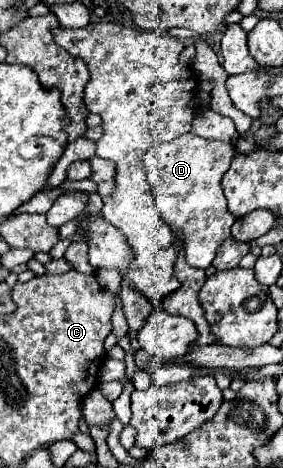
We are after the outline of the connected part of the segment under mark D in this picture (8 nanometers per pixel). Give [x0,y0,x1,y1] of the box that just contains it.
[143,133,237,269]

